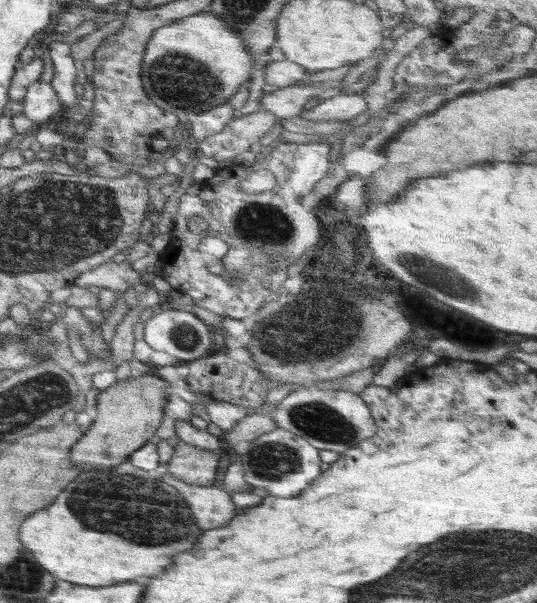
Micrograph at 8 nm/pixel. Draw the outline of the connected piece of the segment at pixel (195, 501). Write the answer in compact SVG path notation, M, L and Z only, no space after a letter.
M165 472L159 475L166 484L173 486L185 499L193 522L198 528L208 530L226 524L237 511L230 492L220 486L188 484Z

